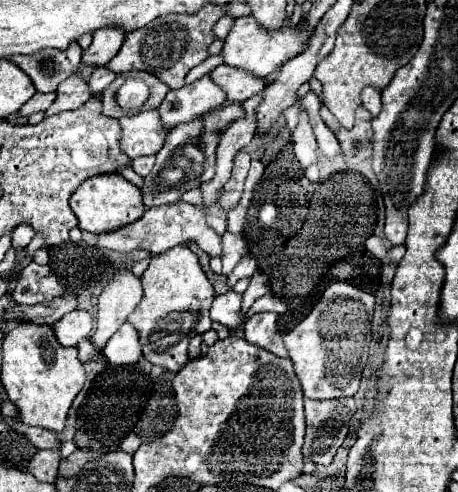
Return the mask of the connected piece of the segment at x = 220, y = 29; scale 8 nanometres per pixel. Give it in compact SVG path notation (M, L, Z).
M228 16L221 17L216 22L216 26L214 26L214 36L216 36L218 40L224 40L224 38L226 38L226 34L228 34L228 30L230 30L230 26L232 26L234 22L234 18Z

